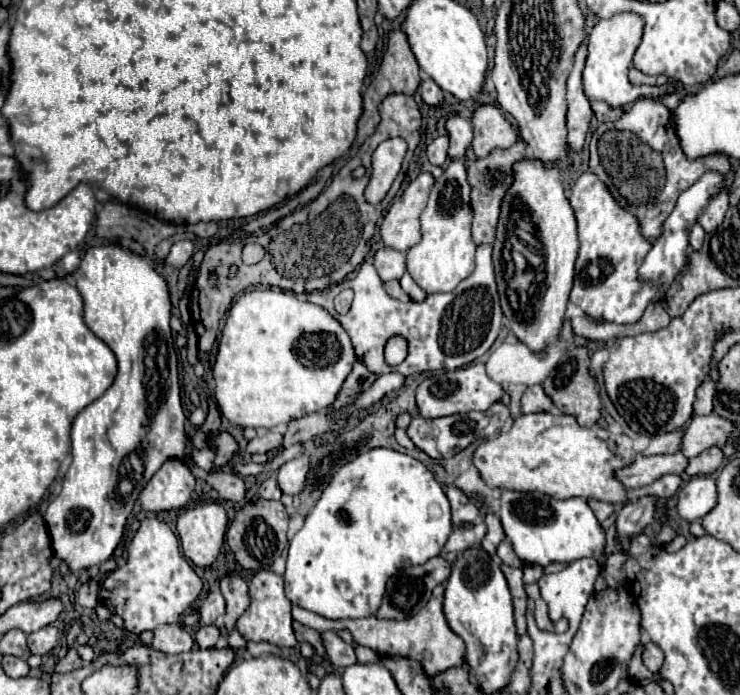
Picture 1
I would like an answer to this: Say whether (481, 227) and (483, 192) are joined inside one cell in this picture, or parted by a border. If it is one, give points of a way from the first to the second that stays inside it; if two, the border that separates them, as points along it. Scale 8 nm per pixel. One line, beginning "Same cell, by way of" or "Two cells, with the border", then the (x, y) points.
Same cell, by way of (485, 210)

